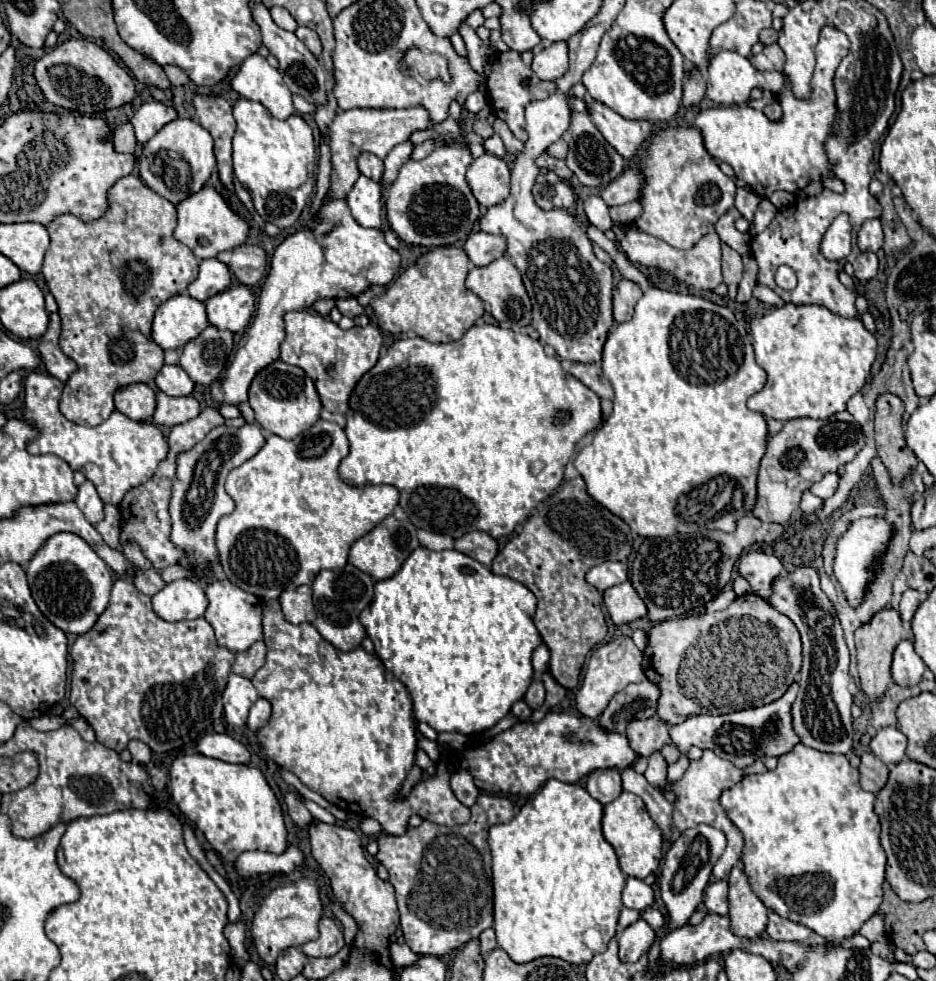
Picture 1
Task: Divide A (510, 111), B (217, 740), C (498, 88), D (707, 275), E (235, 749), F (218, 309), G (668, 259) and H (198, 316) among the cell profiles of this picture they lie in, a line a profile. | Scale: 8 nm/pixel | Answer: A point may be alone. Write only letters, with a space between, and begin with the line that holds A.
A C
B E
D G
F
H

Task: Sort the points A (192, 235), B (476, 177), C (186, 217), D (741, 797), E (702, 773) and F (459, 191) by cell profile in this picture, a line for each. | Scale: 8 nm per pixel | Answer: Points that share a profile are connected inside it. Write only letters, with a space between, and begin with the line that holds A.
A C
B
D
E
F

